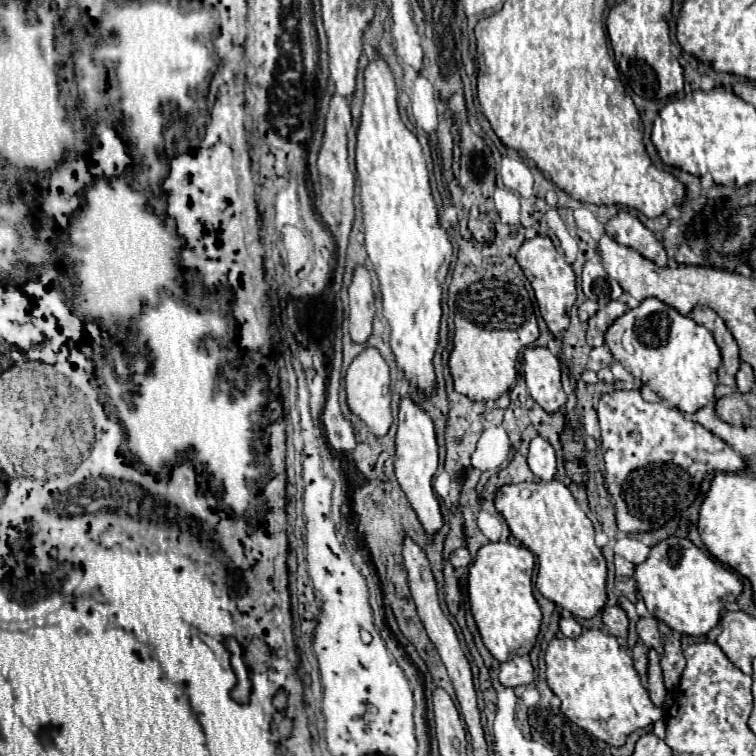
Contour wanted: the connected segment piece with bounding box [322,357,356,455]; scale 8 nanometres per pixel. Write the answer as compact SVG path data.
M338 357L338 361L334 361L334 367L332 367L328 393L326 393L326 407L322 413L322 423L324 423L330 447L338 455L346 455L356 447L356 441L354 441L350 421L346 421L342 417L340 407L338 407L338 381L340 381L340 357Z

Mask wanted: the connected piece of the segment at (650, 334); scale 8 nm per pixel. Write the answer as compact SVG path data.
M644 299L640 307L630 309L620 319L616 319L606 331L606 345L614 359L622 363L628 373L632 373L640 383L648 385L654 393L658 393L666 405L676 407L682 413L692 415L714 397L716 371L720 367L720 351L712 333L658 299Z

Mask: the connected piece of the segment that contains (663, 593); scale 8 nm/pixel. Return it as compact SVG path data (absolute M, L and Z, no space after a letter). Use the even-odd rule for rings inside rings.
M668 537L656 543L648 559L636 567L634 577L648 611L670 629L692 637L706 635L716 627L724 605L736 601L744 591L738 575L726 569L720 561L714 561L690 539L680 537Z

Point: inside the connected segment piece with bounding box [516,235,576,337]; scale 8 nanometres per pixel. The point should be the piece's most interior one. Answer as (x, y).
(553, 280)

